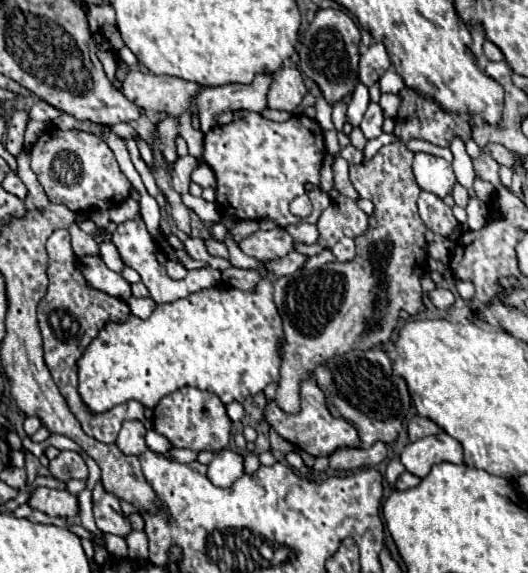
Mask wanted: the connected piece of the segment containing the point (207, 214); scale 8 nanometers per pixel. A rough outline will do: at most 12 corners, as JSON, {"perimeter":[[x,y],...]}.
{"perimeter":[[183,195],[183,203],[205,222],[221,217],[215,202]]}

